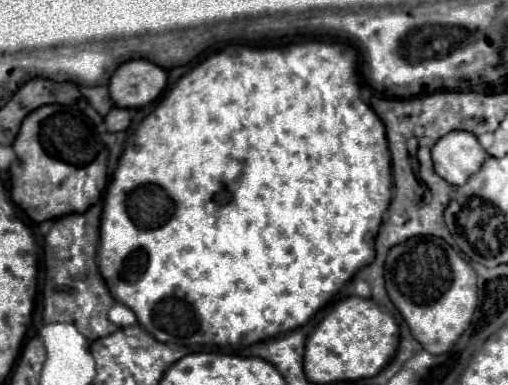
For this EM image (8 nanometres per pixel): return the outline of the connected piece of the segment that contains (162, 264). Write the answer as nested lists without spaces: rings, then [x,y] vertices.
[[[308,41],[262,49],[229,46],[184,75],[138,125],[134,143],[124,149],[104,199],[98,265],[108,289],[118,297],[116,301],[130,307],[150,335],[172,345],[176,361],[187,354],[208,350],[232,354],[235,347],[239,347],[236,351],[250,347],[258,341],[282,335],[278,331],[286,333],[304,325],[360,267],[374,261],[374,239],[392,197],[392,171],[384,124],[360,97],[356,61],[356,51],[338,43]]]

